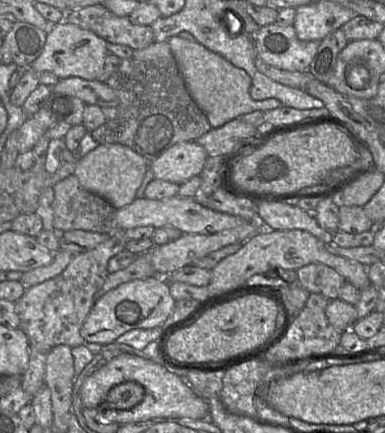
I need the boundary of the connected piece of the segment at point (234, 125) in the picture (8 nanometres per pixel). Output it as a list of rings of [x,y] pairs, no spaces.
[[[236,118],[219,128],[210,129],[196,142],[205,149],[207,155],[224,156],[240,141],[250,138],[258,130],[258,128]]]

